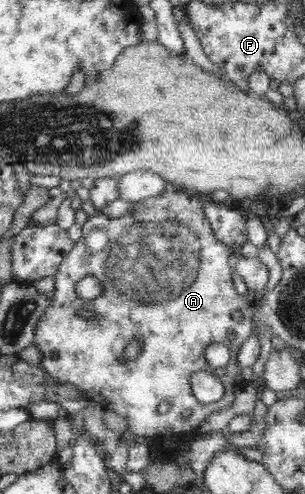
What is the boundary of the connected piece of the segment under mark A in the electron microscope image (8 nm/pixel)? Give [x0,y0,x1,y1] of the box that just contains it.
[33,188,253,461]

